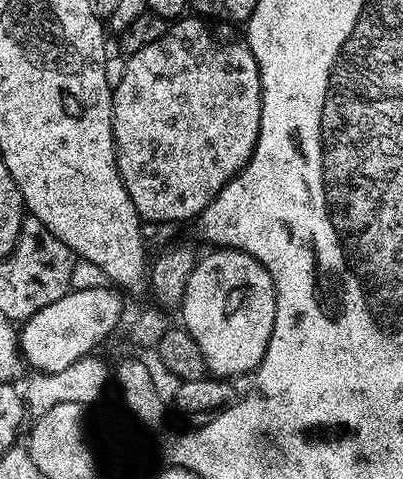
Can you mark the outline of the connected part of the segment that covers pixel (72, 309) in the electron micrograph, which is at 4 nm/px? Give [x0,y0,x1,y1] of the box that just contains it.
[18,286,124,373]

